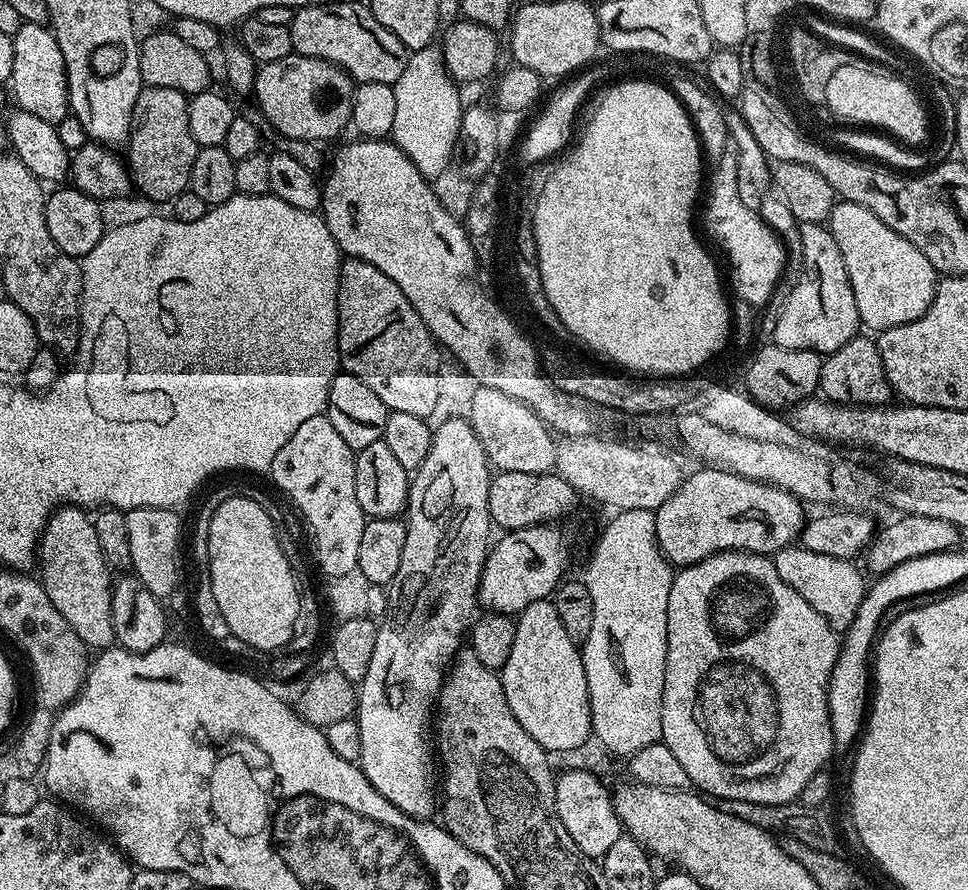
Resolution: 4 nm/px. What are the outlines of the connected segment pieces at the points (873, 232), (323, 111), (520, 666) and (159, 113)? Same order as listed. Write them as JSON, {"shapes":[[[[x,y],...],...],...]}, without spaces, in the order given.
{"shapes":[[[[840,200],[832,207],[826,226],[834,234],[838,250],[842,250],[842,262],[846,262],[854,302],[865,329],[902,326],[926,314],[936,297],[938,273],[930,258],[926,258],[914,242],[890,230],[890,226],[886,226],[876,214],[870,214],[866,206],[849,200]]],[[[290,55],[278,58],[278,62],[259,65],[256,69],[254,99],[260,112],[284,135],[285,141],[307,140],[321,142],[332,140],[345,127],[349,127],[352,119],[352,99],[356,93],[354,81],[344,69],[318,58]]],[[[551,599],[539,600],[526,606],[524,612],[515,617],[516,633],[514,646],[510,646],[510,658],[506,658],[499,678],[504,687],[506,700],[514,717],[522,724],[538,746],[542,746],[549,754],[555,752],[572,752],[587,742],[592,731],[592,707],[590,694],[586,686],[586,670],[581,645],[575,644],[566,634],[566,626],[562,626],[562,618],[558,618],[558,610]]],[[[141,87],[132,111],[132,129],[128,132],[126,163],[135,191],[148,200],[171,202],[188,188],[190,166],[198,145],[190,134],[189,97],[173,88]]]]}

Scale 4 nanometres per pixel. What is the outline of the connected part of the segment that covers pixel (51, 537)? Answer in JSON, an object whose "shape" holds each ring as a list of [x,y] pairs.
{"shape":[[[84,510],[53,512],[40,536],[38,579],[46,594],[50,594],[54,610],[58,610],[58,614],[70,622],[70,630],[78,634],[85,648],[103,650],[116,644],[112,621],[114,576],[102,554],[102,546],[98,546],[98,534],[92,522],[93,517]]]}

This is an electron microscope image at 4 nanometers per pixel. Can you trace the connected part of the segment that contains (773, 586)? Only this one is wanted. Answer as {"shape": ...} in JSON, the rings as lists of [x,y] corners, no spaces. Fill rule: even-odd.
{"shape":[[[717,552],[715,556],[708,556],[697,564],[681,567],[673,575],[672,585],[670,586],[670,602],[668,603],[668,649],[666,650],[666,670],[664,671],[664,689],[662,690],[662,734],[660,739],[668,748],[671,744],[732,744],[732,750],[736,750],[734,746],[740,744],[740,756],[730,756],[726,760],[726,764],[720,764],[720,760],[710,758],[710,760],[700,762],[700,766],[698,766],[698,762],[694,762],[696,766],[694,764],[688,766],[687,770],[690,770],[690,774],[694,774],[692,783],[701,793],[707,794],[709,797],[717,796],[717,798],[712,798],[720,802],[723,800],[741,800],[742,802],[758,802],[759,804],[792,804],[799,801],[802,788],[806,785],[806,782],[814,777],[816,771],[823,769],[828,764],[826,763],[827,760],[834,756],[832,727],[828,713],[828,683],[830,682],[830,674],[834,670],[834,662],[840,656],[841,643],[841,637],[834,630],[830,630],[826,618],[822,618],[822,614],[818,614],[818,610],[814,610],[814,606],[810,606],[810,602],[806,602],[806,598],[802,598],[802,594],[790,590],[790,586],[786,586],[786,582],[782,582],[782,578],[778,578],[776,565],[769,557],[759,556],[753,552]]]}

